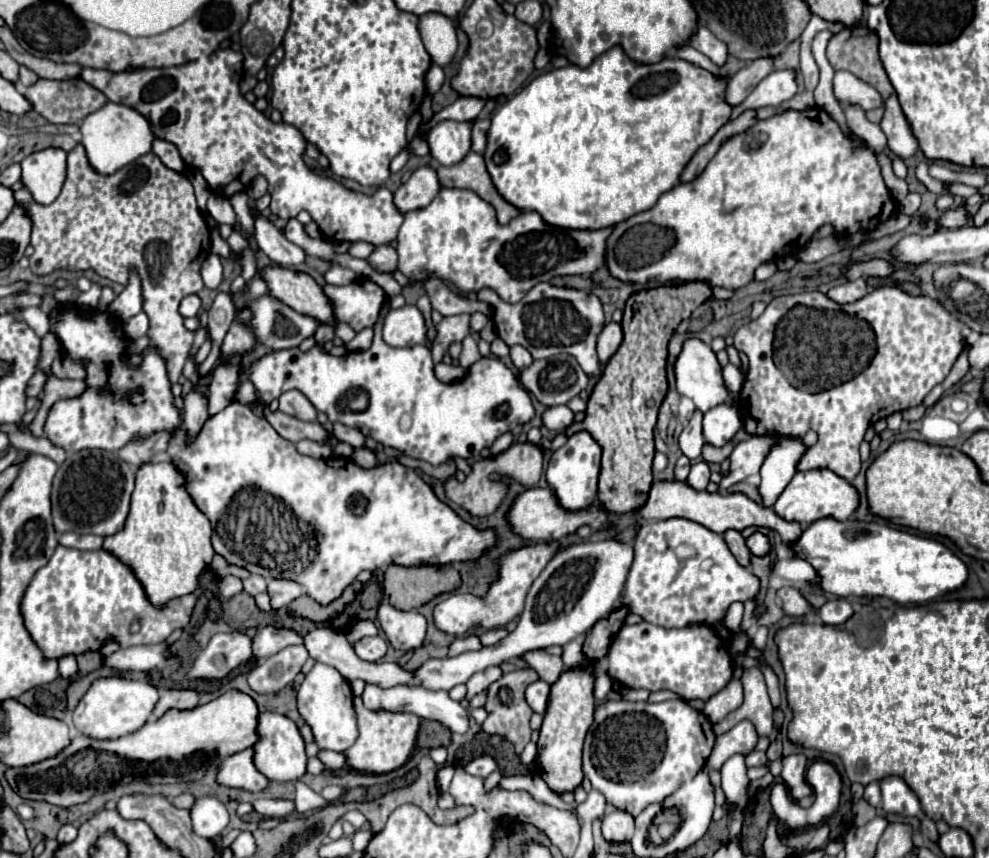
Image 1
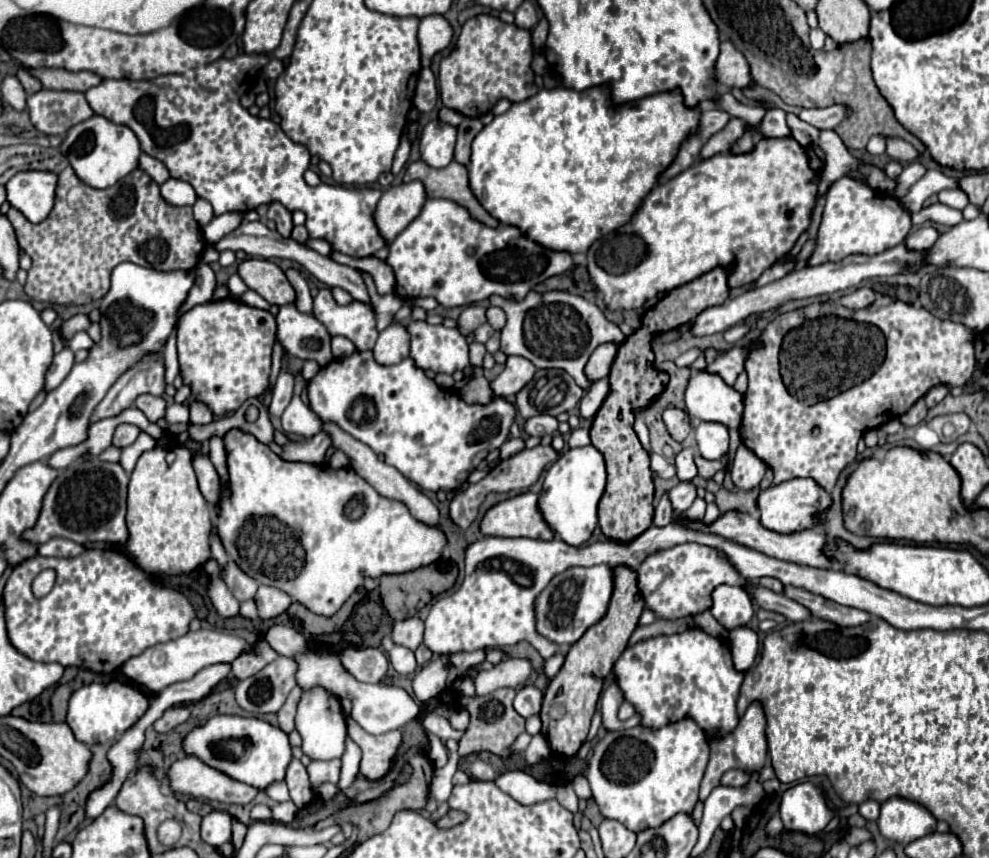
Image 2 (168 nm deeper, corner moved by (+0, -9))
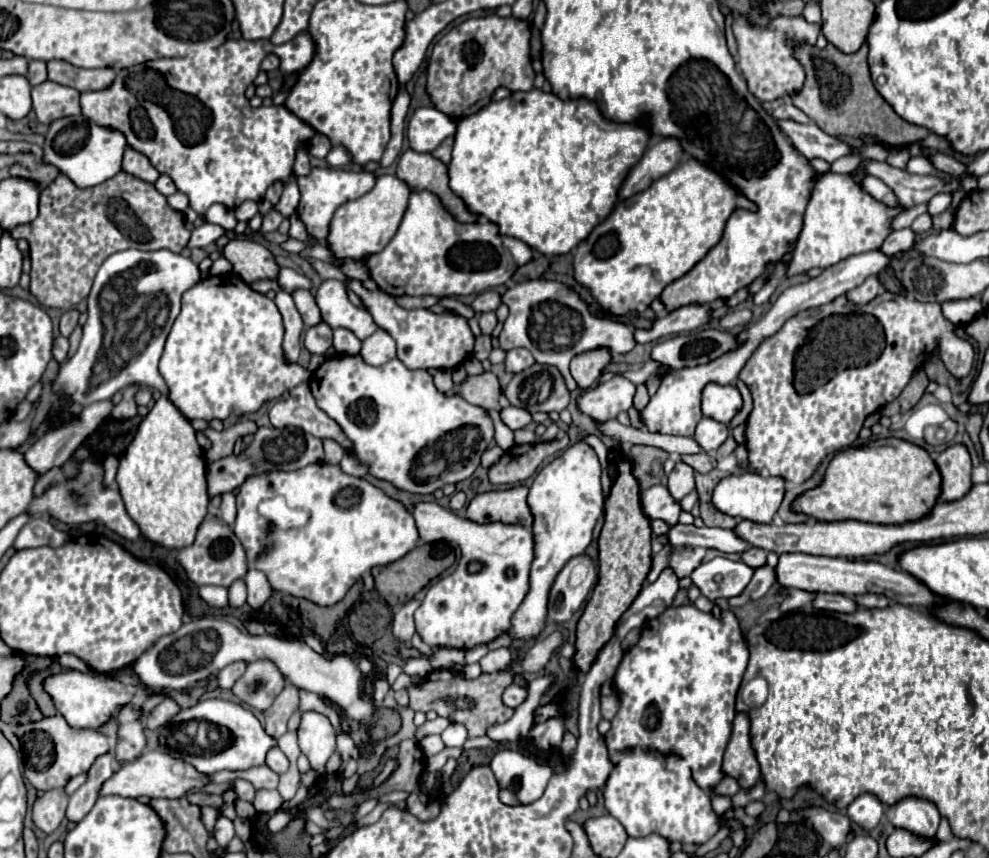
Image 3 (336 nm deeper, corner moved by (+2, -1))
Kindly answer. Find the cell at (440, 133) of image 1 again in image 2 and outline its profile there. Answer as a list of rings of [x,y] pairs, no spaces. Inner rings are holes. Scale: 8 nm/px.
[[[438,119],[424,127],[420,135],[420,153],[422,161],[426,161],[430,167],[448,167],[454,161],[454,147],[456,127]]]

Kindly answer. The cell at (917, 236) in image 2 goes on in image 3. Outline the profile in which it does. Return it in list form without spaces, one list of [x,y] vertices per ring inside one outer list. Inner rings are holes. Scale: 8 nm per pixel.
[[[912,229],[894,231],[894,233],[890,233],[890,235],[884,239],[880,251],[882,251],[886,257],[892,257],[892,255],[896,255],[896,253],[902,253],[902,251],[910,249],[910,245],[914,243],[914,237],[916,237],[916,235],[912,233]]]

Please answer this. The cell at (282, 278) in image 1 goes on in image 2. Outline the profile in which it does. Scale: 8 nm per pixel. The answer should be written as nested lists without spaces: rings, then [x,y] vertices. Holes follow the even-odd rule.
[[[248,259],[238,265],[238,275],[242,281],[262,295],[270,305],[290,305],[296,301],[296,291],[286,279],[284,271],[264,259]]]

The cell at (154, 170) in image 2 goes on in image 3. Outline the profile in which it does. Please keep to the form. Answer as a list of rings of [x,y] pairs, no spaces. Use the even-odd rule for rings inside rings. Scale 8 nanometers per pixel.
[[[128,147],[124,151],[122,171],[130,173],[142,181],[148,181],[148,183],[154,183],[160,177],[160,173],[156,169],[152,169],[152,165],[148,165],[148,159],[142,153],[136,153],[132,147]]]

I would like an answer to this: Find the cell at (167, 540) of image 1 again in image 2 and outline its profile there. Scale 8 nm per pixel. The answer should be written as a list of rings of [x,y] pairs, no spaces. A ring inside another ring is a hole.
[[[168,437],[158,441],[158,447],[140,455],[128,485],[128,541],[120,545],[142,571],[148,575],[188,575],[210,559],[210,505],[204,501],[188,449],[164,451]]]

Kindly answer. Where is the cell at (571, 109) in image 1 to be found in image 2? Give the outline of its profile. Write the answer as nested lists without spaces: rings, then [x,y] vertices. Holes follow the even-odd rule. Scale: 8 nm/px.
[[[608,83],[586,91],[542,89],[522,103],[512,103],[506,113],[496,115],[472,141],[470,187],[482,207],[500,223],[520,227],[530,239],[548,249],[586,253],[598,237],[620,229],[634,217],[658,177],[672,165],[682,141],[698,131],[700,107],[686,107],[680,89],[620,105],[612,103]]]

